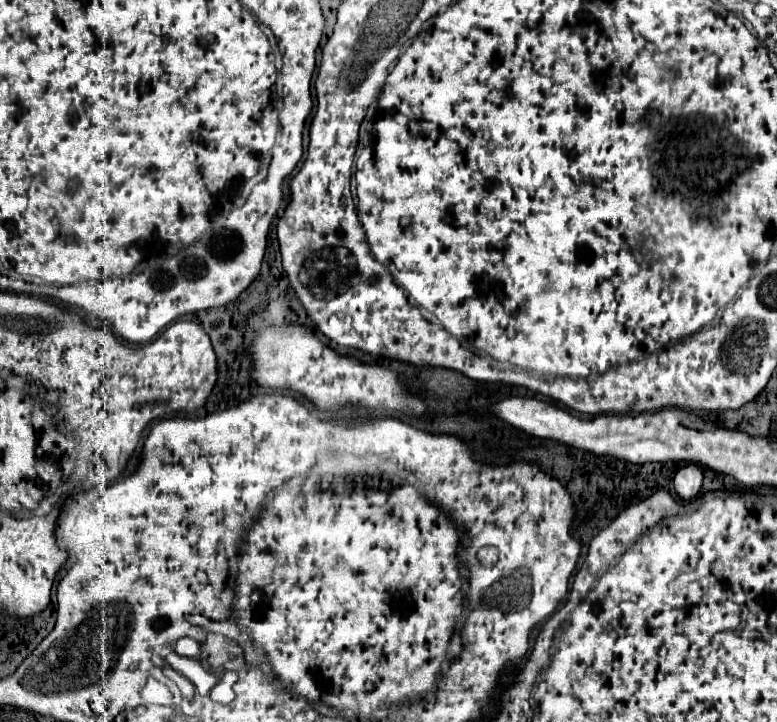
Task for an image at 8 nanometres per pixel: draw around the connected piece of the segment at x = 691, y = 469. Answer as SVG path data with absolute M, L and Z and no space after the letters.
M688 463L688 465L680 467L674 477L674 487L676 487L676 493L680 495L680 499L690 501L692 497L696 497L702 487L702 479L704 479L704 473L698 463Z

